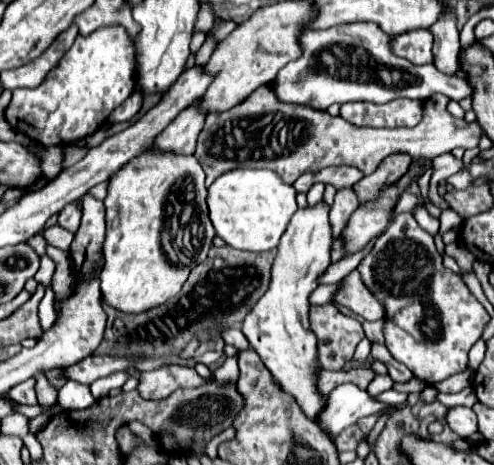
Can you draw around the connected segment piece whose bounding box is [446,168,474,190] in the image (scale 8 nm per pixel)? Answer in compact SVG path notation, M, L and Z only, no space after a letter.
M466 168L450 176L446 180L446 182L452 185L454 189L458 189L458 190L466 189L471 185L473 181L474 181L473 178L471 177L471 175L469 174Z

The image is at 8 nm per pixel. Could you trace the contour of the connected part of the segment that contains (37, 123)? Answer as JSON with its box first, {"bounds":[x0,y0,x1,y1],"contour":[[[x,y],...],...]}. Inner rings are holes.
{"bounds":[4,27,134,145],"contour":[[[102,27],[88,37],[78,37],[74,47],[62,57],[62,63],[50,71],[42,85],[36,89],[16,89],[8,109],[4,111],[6,121],[14,131],[24,133],[32,141],[42,145],[70,145],[104,125],[108,115],[124,103],[134,91],[134,47],[130,35],[120,27]]]}

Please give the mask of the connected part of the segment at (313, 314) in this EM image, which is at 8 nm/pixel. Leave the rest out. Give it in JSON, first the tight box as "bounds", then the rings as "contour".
{"bounds":[310,303,364,371],"contour":[[[332,303],[310,307],[310,325],[318,337],[318,359],[324,369],[338,371],[350,363],[356,345],[364,337],[362,325],[342,315]]]}

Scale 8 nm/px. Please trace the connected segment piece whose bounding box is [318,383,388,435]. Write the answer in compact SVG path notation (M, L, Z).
M354 383L338 385L326 399L326 409L322 411L318 425L328 435L338 435L342 429L354 425L366 415L384 411L388 405L376 401L366 389Z

